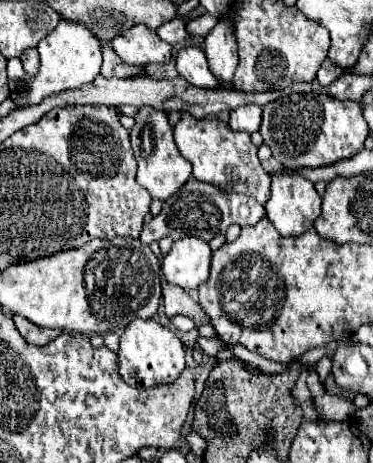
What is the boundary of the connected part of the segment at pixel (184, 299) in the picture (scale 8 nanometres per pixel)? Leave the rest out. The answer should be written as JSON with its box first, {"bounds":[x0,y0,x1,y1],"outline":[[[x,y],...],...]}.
{"bounds":[162,281,210,325],"outline":[[[164,281],[162,283],[162,297],[164,297],[164,307],[166,307],[168,319],[174,317],[174,313],[182,313],[182,315],[188,315],[190,319],[194,319],[196,325],[210,323],[210,319],[202,311],[202,307],[194,299],[190,299],[190,295],[184,289],[176,289],[174,285]]]}

